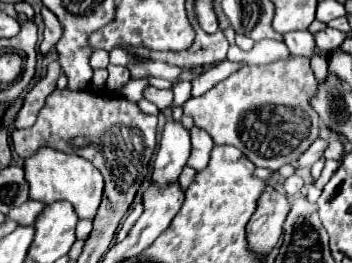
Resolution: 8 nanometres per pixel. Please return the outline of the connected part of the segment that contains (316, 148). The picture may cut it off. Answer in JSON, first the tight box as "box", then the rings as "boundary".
{"box":[296,139,328,169],"boundary":[[[316,139],[316,141],[310,145],[310,149],[304,151],[304,157],[298,157],[296,169],[312,167],[312,163],[318,161],[318,159],[322,157],[322,153],[324,153],[324,145],[326,145],[326,143],[328,143],[328,141],[324,141],[324,139]]]}

